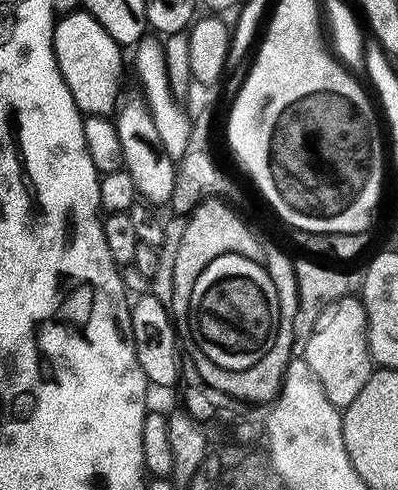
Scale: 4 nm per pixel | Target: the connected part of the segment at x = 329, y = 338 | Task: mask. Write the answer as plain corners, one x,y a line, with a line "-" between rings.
360,296
344,297
321,316
311,339
307,339
303,359
332,405
347,406
363,391
363,383
373,374
375,362
369,356
369,320
365,318
365,302

